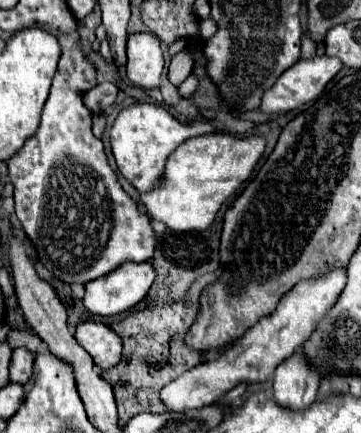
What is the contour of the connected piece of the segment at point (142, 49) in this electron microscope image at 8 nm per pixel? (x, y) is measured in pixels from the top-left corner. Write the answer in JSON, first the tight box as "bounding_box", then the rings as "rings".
{"bounding_box":[126,33,164,89],"rings":[[[134,33],[127,40],[126,75],[142,89],[160,87],[160,77],[164,69],[164,55],[160,41],[150,33]]]}

